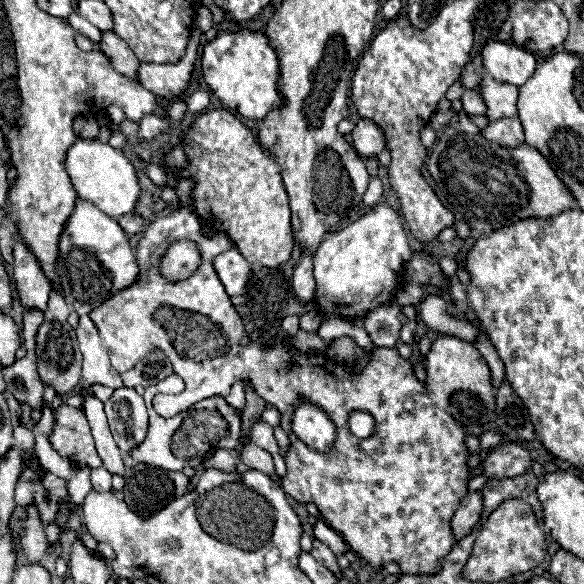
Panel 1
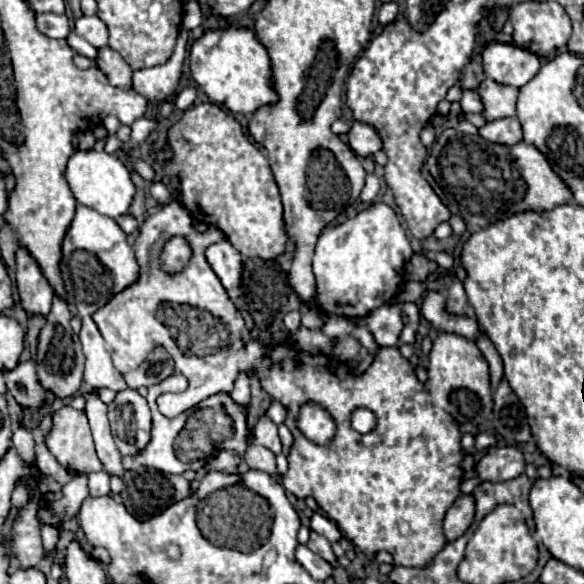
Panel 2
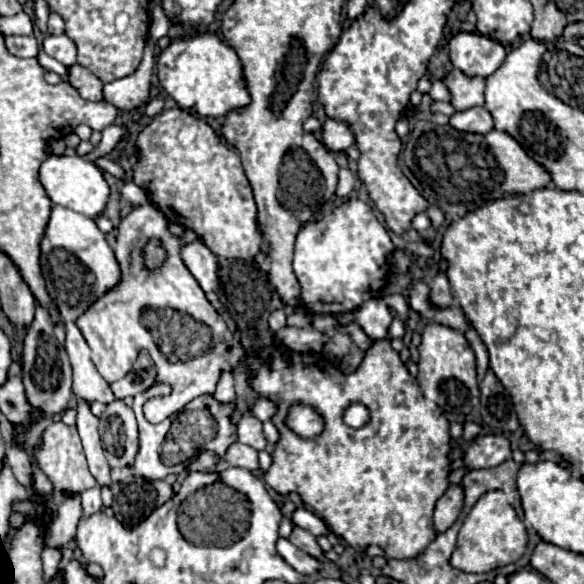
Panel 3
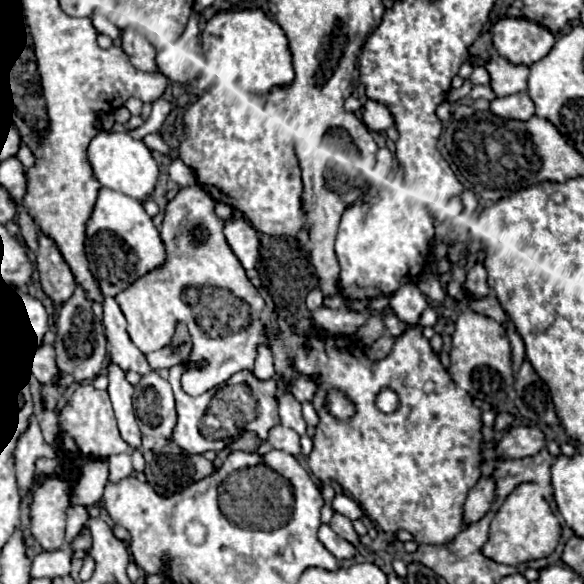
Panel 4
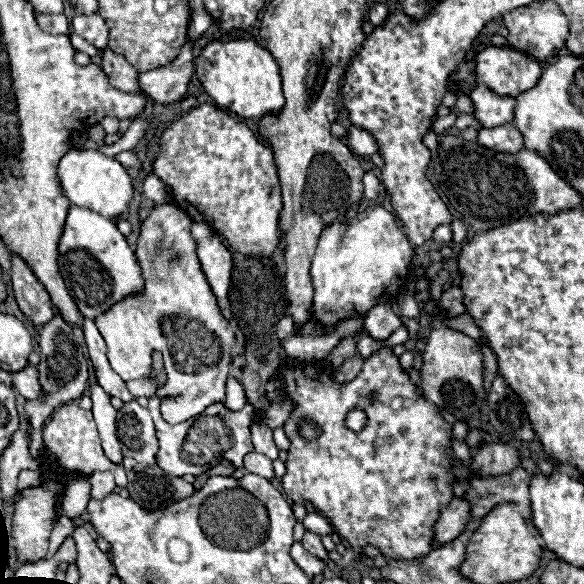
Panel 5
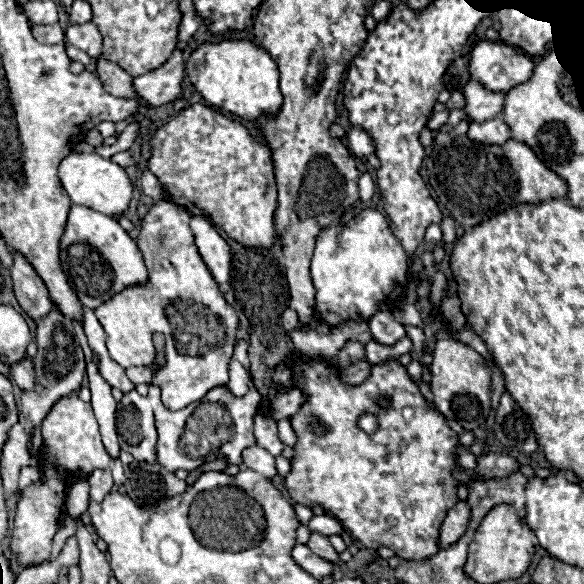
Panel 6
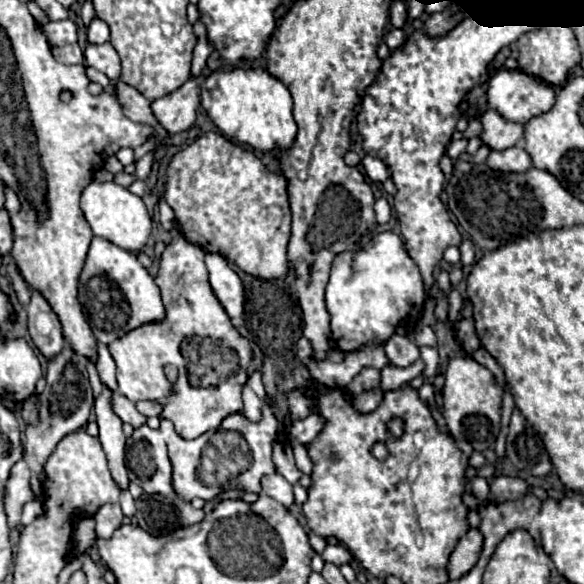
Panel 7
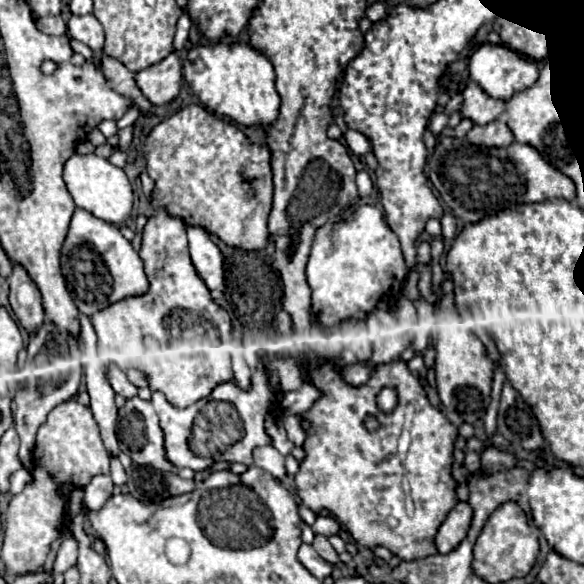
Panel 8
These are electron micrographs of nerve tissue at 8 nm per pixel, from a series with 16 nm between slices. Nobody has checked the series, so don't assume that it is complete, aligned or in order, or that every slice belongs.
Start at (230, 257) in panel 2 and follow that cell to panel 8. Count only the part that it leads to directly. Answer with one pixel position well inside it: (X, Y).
(209, 259)

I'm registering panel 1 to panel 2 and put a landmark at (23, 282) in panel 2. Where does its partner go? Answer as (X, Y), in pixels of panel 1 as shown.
(20, 279)

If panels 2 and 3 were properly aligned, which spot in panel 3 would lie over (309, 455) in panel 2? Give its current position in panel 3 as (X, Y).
(295, 451)

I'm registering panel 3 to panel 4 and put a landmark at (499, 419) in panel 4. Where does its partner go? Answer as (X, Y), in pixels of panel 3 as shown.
(465, 430)

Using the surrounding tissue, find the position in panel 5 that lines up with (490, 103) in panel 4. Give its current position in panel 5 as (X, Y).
(478, 134)

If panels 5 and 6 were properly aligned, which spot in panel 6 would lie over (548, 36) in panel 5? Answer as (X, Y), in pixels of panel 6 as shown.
(540, 30)

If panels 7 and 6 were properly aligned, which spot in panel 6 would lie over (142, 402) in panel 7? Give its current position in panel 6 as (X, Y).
(131, 369)

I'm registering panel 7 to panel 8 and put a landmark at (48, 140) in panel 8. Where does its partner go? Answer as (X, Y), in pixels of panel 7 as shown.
(65, 169)

